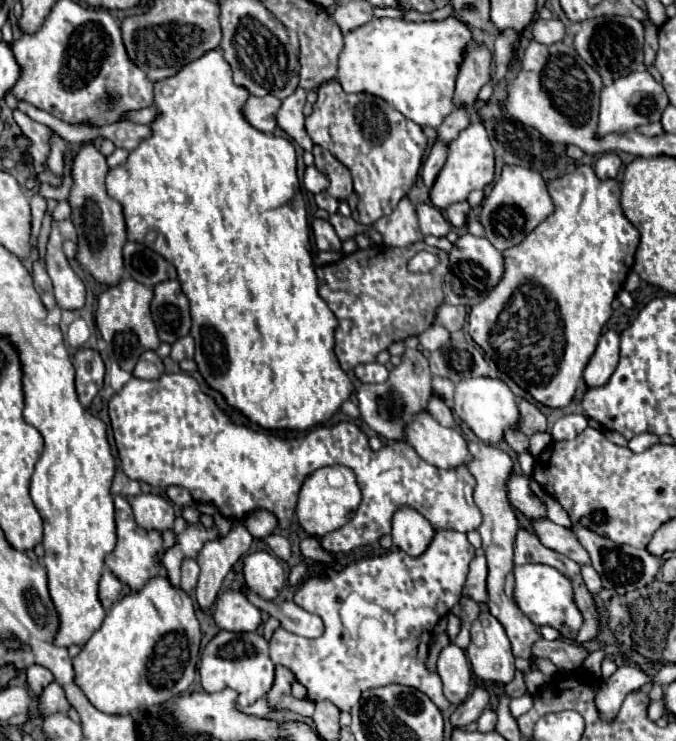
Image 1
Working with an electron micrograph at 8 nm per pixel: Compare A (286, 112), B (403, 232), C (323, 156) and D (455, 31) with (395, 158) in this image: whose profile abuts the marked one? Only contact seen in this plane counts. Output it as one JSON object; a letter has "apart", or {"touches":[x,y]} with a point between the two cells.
{"A":{"touches":[307,131]},"B":{"touches":[391,211]},"C":{"touches":[340,163]},"D":{"touches":[381,98]}}

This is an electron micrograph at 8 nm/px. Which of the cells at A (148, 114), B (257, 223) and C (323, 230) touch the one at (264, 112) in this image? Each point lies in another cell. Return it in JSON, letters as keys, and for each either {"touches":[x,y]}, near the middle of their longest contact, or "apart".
{"A":"apart","B":{"touches":[250,122]},"C":"apart"}

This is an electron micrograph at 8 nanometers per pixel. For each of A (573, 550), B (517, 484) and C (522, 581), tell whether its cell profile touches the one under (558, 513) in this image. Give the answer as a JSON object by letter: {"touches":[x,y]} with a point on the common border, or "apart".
{"A":{"touches":[557,523]},"B":{"touches":[537,497]},"C":"apart"}

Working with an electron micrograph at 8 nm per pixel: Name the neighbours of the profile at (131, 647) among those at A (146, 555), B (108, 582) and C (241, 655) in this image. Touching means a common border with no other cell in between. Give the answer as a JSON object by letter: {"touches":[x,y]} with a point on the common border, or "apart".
{"A":{"touches":[144,584]},"B":{"touches":[112,604]},"C":{"touches":[197,665]}}

